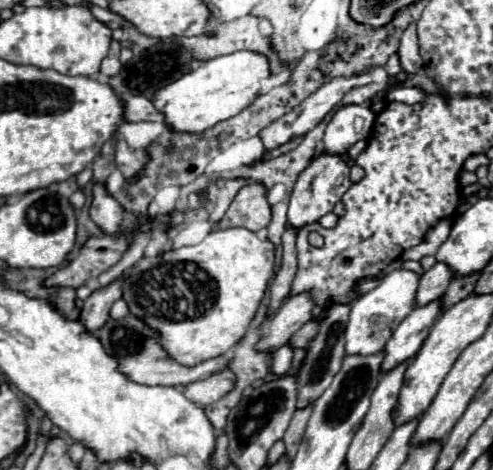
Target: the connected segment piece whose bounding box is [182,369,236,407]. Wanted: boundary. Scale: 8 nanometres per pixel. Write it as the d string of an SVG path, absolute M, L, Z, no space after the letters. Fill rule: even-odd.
M222 369L222 371L210 375L210 377L202 379L202 381L190 383L188 387L182 389L182 393L192 403L196 403L200 407L206 407L206 405L218 401L220 397L224 397L226 393L230 393L232 387L234 387L234 381L236 381L234 373L230 369Z

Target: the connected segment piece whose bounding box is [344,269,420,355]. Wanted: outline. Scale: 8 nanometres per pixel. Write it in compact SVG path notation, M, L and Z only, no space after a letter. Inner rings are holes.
M396 269L388 273L376 289L368 291L364 297L358 297L352 303L350 311L350 321L346 325L344 337L346 337L346 355L374 355L380 353L390 335L394 333L394 327L410 315L414 309L414 299L418 291L418 275L406 269Z

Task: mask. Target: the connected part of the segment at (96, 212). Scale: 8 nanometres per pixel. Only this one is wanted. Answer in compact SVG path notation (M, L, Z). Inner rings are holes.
M94 183L92 185L90 219L108 235L114 235L114 233L120 231L122 205L106 191L104 183Z

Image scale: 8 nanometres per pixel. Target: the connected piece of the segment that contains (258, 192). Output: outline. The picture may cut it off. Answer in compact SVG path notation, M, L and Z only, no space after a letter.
M258 183L244 185L234 201L230 203L220 227L246 227L250 231L260 231L270 223L270 203L266 199L266 189Z

